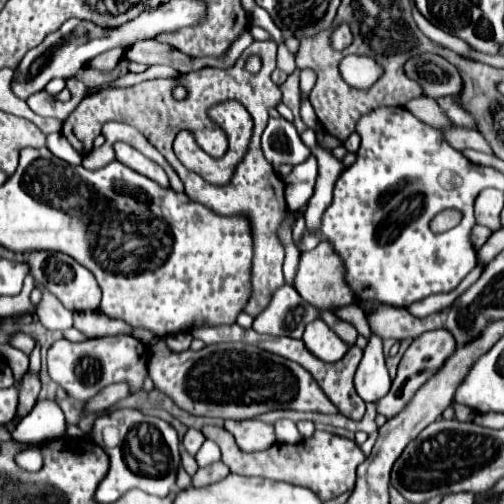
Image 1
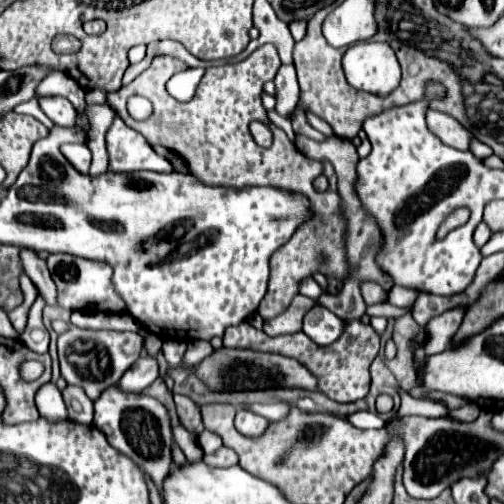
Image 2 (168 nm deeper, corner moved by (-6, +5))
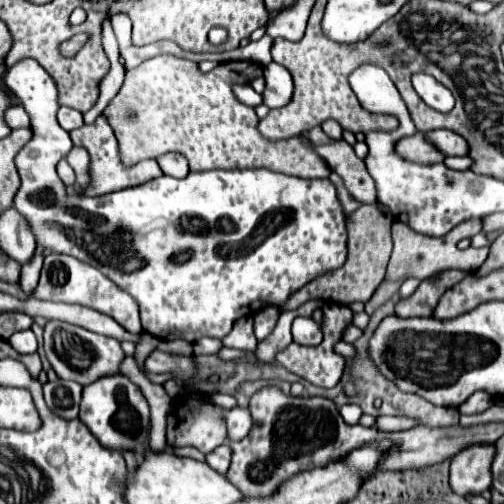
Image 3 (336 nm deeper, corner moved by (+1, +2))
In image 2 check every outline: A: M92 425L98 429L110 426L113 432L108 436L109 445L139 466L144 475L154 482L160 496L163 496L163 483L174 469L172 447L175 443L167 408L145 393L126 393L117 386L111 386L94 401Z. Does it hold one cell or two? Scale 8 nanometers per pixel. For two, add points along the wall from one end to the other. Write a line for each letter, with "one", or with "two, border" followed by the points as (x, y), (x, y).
A: one

